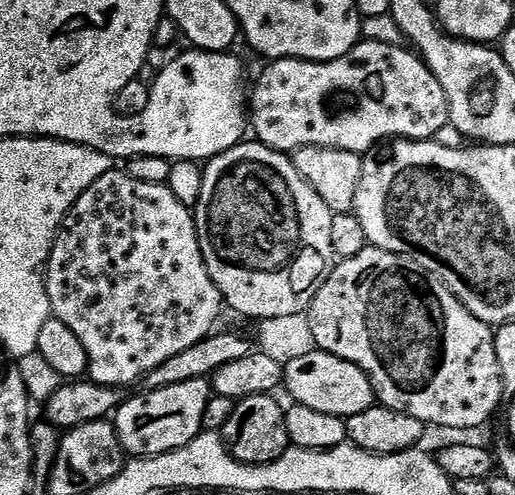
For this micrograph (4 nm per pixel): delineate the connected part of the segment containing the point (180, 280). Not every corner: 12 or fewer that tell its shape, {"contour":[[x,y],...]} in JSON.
{"contour":[[103,174],[45,267],[88,379],[144,381],[223,312],[194,213]]}

